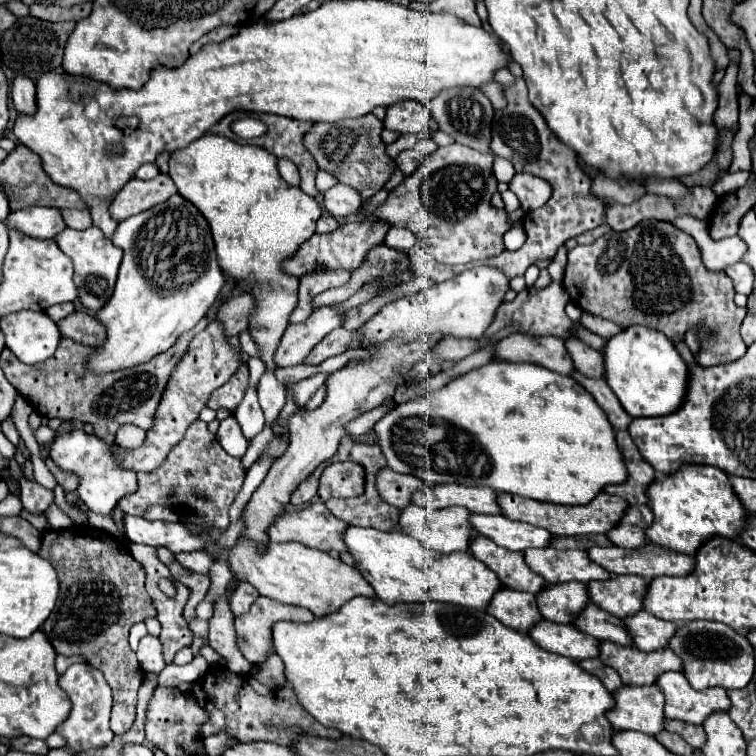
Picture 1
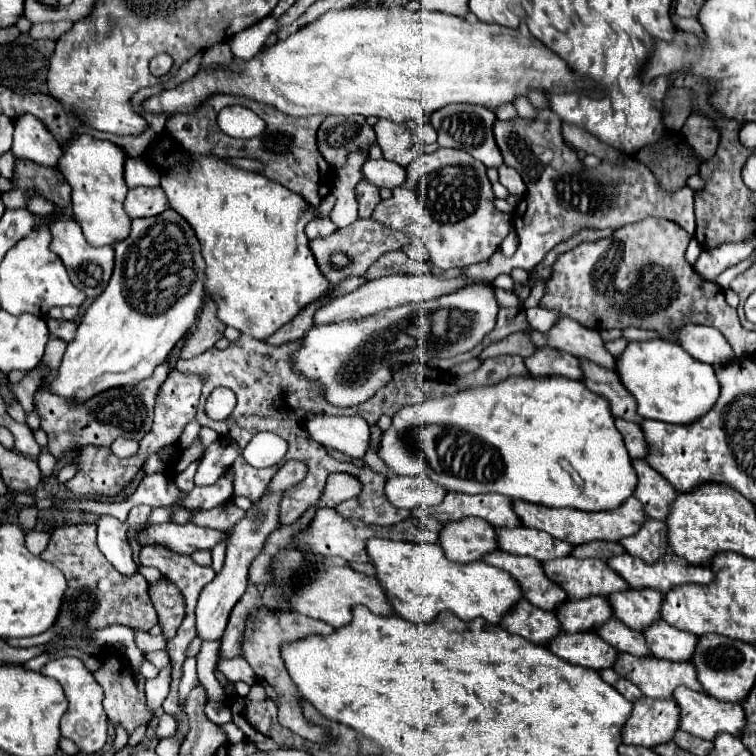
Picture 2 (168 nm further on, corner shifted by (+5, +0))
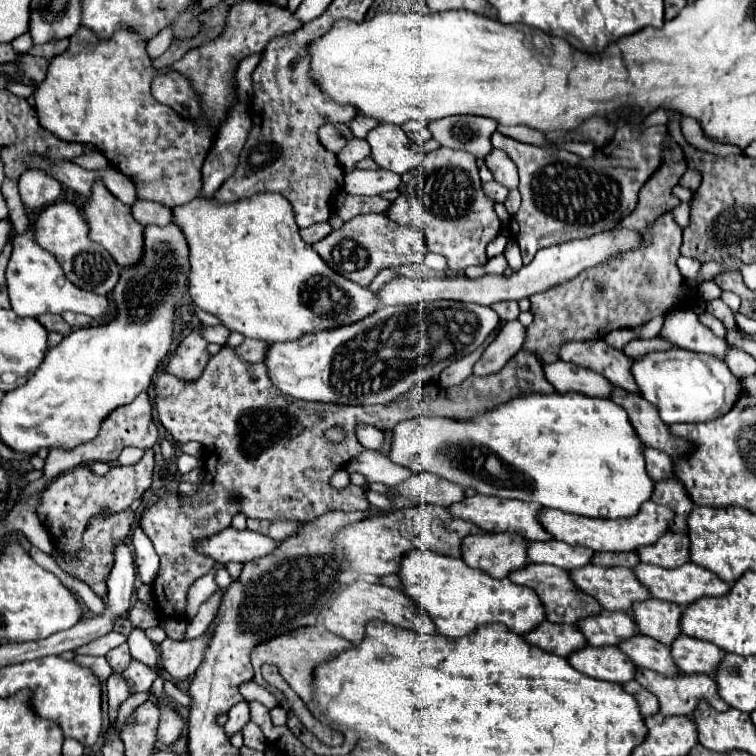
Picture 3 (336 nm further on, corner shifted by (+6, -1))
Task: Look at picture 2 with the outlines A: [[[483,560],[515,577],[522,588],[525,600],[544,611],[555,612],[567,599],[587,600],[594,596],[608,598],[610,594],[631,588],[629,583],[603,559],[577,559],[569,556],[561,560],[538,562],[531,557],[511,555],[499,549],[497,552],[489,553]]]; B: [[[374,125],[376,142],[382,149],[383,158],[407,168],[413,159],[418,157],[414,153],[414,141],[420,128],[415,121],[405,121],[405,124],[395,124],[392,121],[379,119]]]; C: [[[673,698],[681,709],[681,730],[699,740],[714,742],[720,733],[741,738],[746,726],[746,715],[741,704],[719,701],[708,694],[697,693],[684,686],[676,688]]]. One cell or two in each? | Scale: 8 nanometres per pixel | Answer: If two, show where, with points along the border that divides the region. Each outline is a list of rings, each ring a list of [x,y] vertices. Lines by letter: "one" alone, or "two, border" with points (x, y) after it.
A: two, border (543, 562), (542, 568), (545, 574), (569, 598)
B: one
C: one

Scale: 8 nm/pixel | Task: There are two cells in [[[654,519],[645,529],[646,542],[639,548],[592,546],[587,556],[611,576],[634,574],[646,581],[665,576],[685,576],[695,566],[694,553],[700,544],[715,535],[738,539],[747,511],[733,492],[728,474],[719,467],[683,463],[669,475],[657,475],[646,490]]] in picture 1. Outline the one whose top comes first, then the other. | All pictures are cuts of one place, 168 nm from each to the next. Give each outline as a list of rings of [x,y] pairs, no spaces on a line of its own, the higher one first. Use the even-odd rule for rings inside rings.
[[[683,463],[681,467],[669,475],[657,475],[656,480],[649,484],[646,490],[648,507],[653,512],[654,519],[645,529],[646,540],[657,543],[666,549],[694,556],[700,544],[715,535],[729,539],[738,539],[741,528],[745,523],[747,511],[733,492],[728,474],[719,467],[698,463]]]
[[[648,540],[639,548],[628,549],[625,547],[616,547],[614,544],[610,545],[610,547],[592,546],[586,552],[591,561],[601,566],[611,576],[634,574],[640,575],[646,581],[659,577],[660,575],[685,576],[687,573],[692,573],[693,566],[695,566],[694,556],[675,552],[672,549],[666,549],[666,547],[662,547]]]

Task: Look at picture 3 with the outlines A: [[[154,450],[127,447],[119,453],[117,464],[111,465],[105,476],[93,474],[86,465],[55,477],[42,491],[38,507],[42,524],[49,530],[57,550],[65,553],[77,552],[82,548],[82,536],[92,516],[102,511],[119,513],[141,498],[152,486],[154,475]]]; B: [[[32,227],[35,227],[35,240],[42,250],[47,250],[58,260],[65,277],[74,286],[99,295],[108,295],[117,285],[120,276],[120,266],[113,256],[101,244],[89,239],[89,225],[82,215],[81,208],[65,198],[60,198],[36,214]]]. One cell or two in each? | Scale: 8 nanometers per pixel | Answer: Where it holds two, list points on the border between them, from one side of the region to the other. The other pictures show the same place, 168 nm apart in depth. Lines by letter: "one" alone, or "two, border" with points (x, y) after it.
A: two, border (144, 450), (135, 463), (117, 464)
B: one

